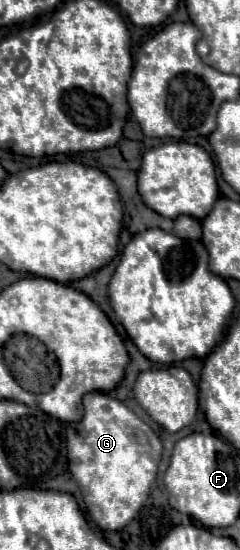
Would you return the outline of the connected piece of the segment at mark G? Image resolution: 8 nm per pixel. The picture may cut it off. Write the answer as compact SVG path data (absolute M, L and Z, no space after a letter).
M92 391L84 395L84 417L78 423L66 425L66 447L68 447L68 469L76 479L84 505L92 517L92 521L104 531L120 531L132 519L136 518L144 501L150 495L150 487L158 473L158 463L162 455L162 443L158 435L136 417L124 403L112 399L102 391Z

